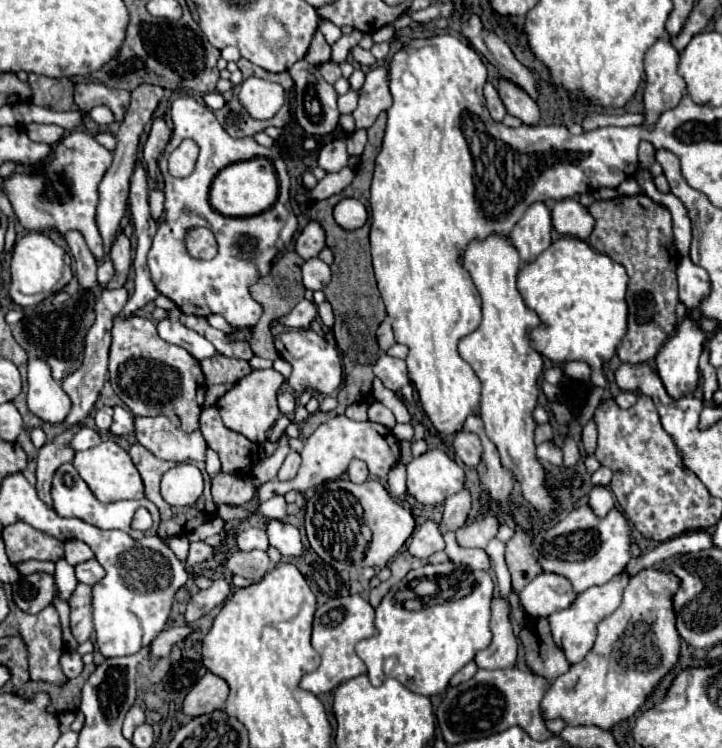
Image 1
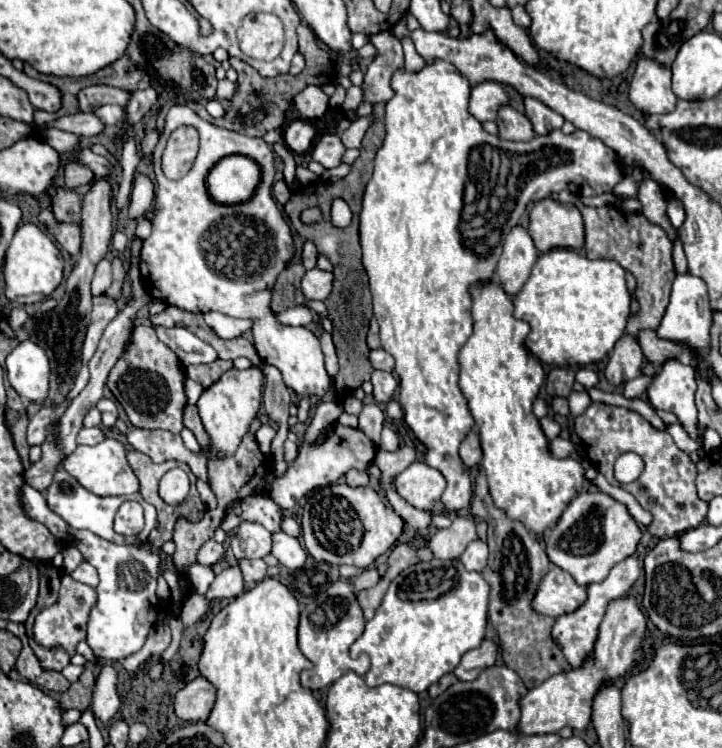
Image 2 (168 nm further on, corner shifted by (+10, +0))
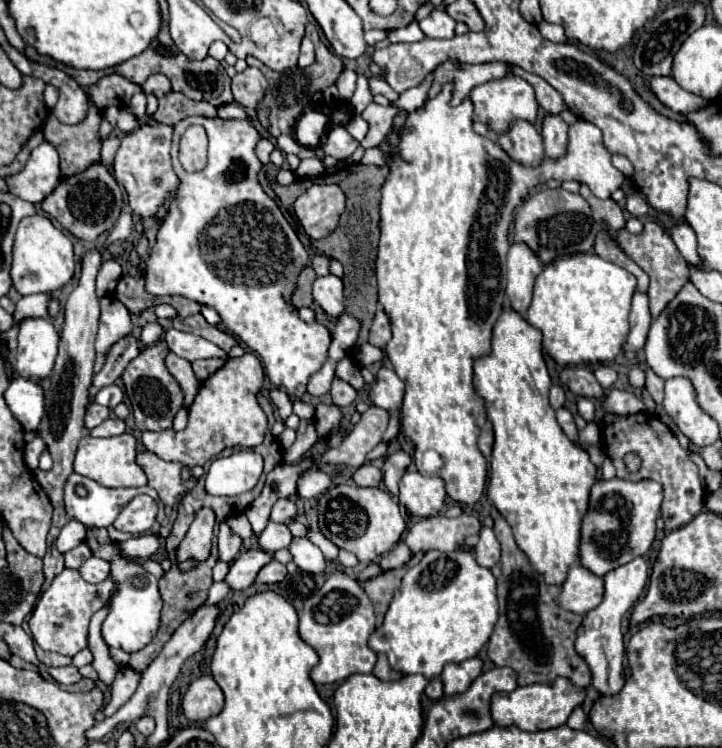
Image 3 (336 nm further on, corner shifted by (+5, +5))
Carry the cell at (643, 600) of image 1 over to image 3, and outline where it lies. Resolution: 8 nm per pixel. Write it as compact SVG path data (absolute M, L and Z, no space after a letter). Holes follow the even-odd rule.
M559 677L553 685L527 685L517 687L511 693L493 693L491 697L491 717L495 725L509 727L517 725L525 731L541 731L541 729L555 729L567 723L571 711L585 701L585 689L577 689L569 679Z

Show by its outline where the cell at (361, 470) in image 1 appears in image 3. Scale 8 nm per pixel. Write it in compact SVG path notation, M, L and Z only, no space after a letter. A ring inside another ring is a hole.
M363 463L355 473L353 473L353 481L359 487L379 487L383 479L381 469L377 469L373 463Z

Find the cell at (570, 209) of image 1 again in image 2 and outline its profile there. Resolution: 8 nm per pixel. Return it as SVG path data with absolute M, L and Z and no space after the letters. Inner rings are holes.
M544 198L532 206L528 232L540 252L550 248L580 250L584 246L584 224L580 210L572 204L562 204L556 198Z

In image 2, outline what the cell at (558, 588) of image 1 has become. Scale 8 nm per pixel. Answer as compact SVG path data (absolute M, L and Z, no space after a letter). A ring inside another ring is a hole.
M552 568L536 588L536 594L532 598L532 610L556 618L574 612L584 602L584 598L584 586L578 586L568 572Z

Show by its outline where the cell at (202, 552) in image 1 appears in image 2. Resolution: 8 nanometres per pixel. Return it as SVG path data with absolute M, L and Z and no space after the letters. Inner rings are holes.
M208 540L204 546L200 546L200 550L196 554L196 562L204 564L204 566L212 566L222 558L222 554L224 554L222 544L218 544L214 540Z

